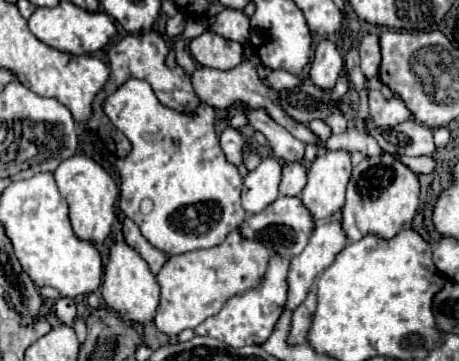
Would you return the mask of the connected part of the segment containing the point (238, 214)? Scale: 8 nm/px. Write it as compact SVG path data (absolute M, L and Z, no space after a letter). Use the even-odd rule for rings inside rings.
M128 79L122 87L116 89L104 101L104 111L110 121L130 139L132 151L124 159L116 159L116 167L120 169L120 209L126 217L136 221L142 235L158 249L168 255L182 255L188 251L208 249L220 245L228 233L232 233L244 219L246 211L240 205L240 189L242 177L238 169L226 161L214 127L214 109L202 103L194 117L184 113L176 113L156 99L152 87L140 79ZM150 197L154 201L154 209L148 215L140 213L140 201Z

